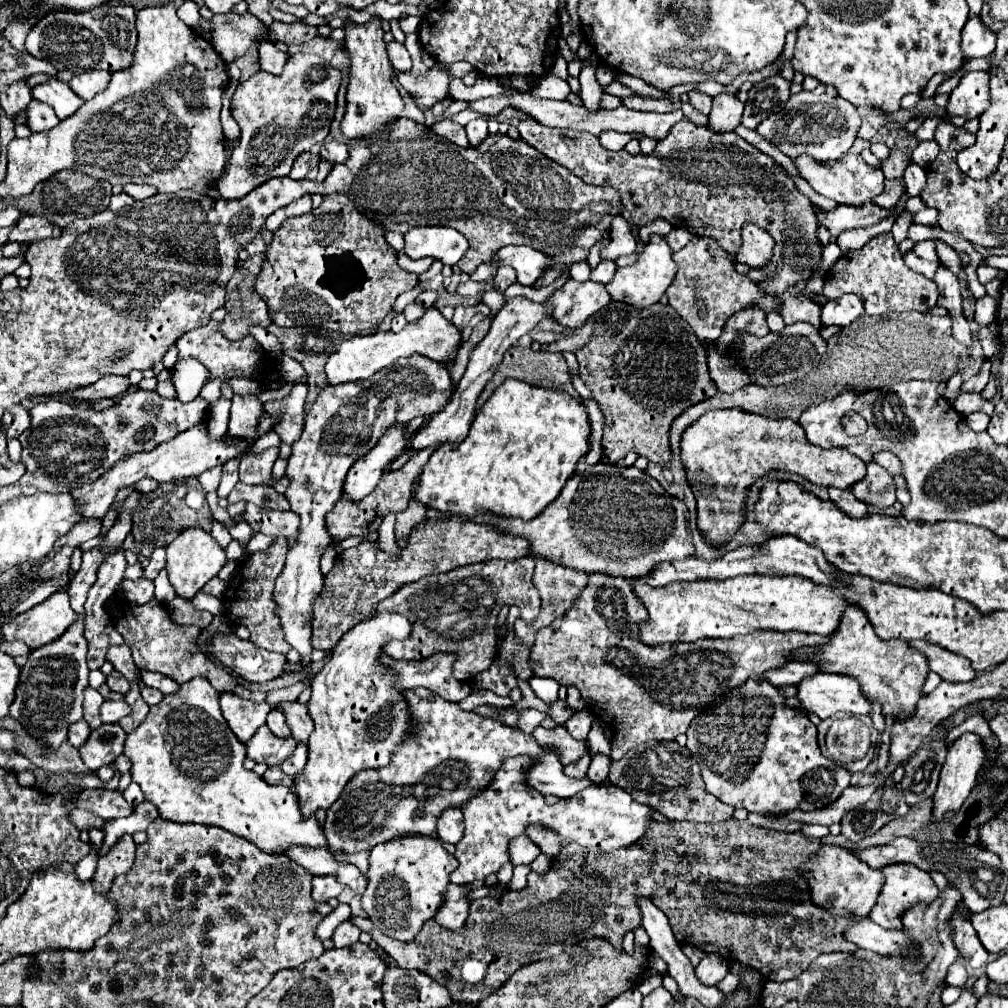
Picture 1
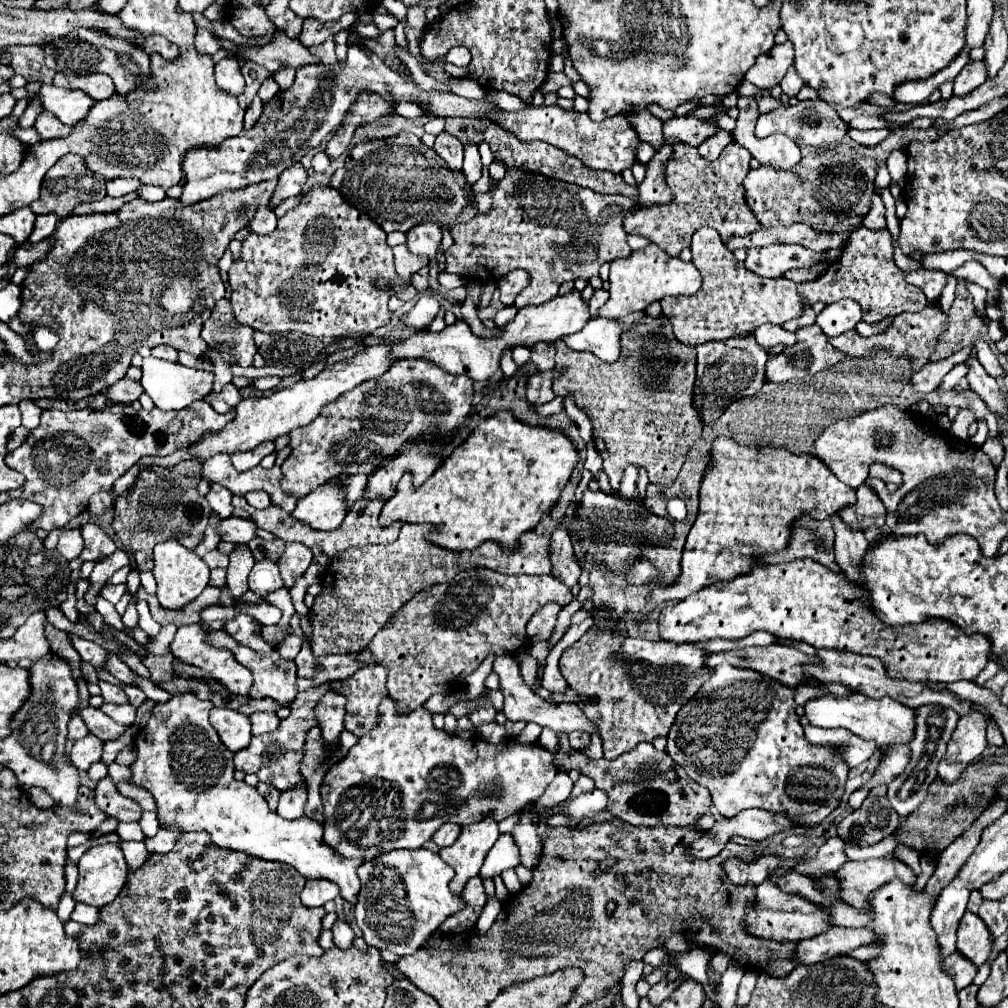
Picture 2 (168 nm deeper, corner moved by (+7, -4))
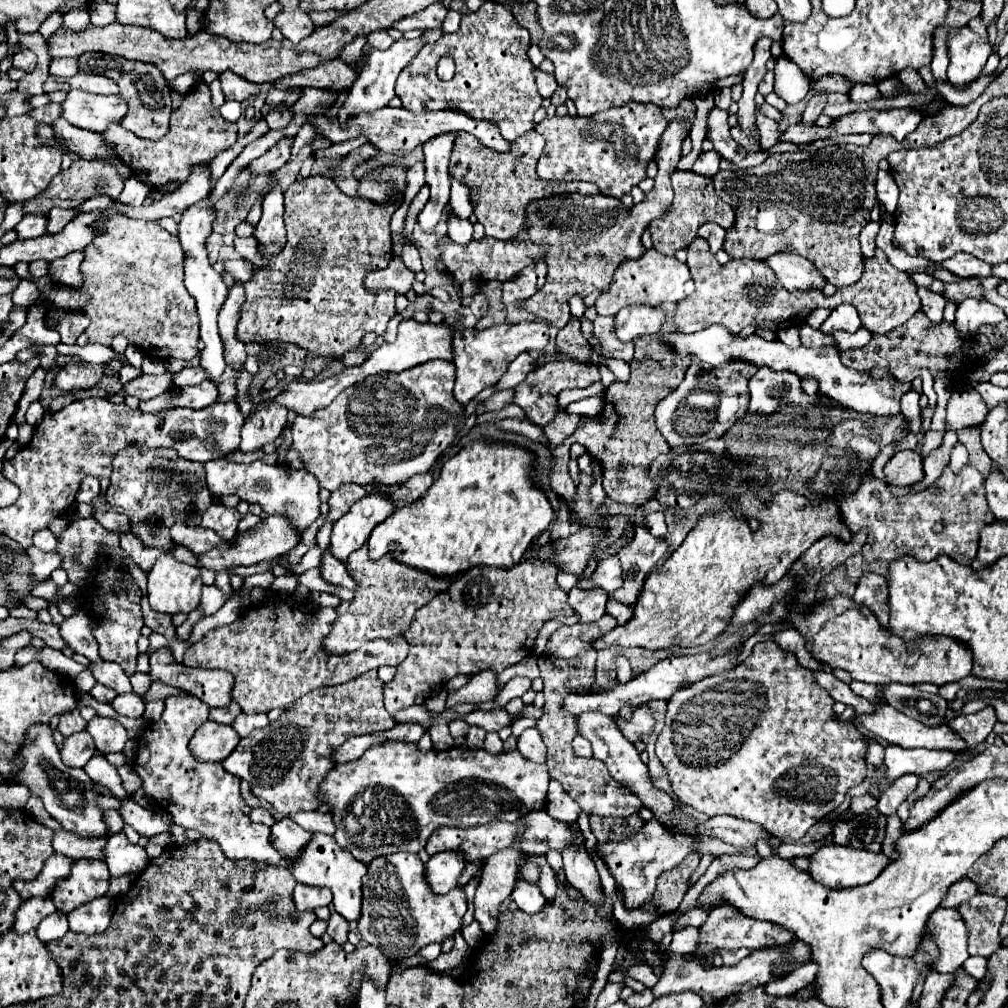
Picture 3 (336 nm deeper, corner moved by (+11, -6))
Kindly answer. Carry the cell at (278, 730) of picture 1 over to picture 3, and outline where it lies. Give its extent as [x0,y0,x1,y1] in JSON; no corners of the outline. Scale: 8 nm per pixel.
[231,714,269,738]

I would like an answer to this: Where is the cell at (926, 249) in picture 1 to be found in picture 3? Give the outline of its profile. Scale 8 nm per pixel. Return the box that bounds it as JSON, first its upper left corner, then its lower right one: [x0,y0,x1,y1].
[917,288,945,324]

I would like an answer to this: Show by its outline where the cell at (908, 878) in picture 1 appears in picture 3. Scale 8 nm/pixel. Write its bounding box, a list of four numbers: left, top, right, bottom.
[809,844,889,888]

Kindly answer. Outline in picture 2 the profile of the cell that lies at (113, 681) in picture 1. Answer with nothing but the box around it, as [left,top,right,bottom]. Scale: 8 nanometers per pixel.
[99,680,127,704]

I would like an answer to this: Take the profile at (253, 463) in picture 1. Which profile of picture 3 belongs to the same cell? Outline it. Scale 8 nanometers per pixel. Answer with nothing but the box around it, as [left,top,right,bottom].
[241,406,287,452]

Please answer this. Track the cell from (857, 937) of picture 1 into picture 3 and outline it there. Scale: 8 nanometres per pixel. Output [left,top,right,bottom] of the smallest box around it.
[653,927,811,1004]

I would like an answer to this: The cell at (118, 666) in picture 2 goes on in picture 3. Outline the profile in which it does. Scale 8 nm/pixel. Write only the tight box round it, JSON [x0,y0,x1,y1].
[61,612,101,662]

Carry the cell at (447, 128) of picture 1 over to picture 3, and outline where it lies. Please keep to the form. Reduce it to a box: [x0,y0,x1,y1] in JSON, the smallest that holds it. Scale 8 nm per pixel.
[449,216,473,244]

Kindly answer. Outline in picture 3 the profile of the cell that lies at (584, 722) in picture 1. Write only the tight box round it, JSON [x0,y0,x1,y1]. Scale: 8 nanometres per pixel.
[573,734,593,756]

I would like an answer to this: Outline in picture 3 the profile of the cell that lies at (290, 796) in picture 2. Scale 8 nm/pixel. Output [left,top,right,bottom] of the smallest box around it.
[271,818,311,858]

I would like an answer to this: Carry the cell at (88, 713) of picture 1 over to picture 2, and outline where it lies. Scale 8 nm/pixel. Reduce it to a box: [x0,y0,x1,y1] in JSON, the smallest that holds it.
[79,706,123,740]

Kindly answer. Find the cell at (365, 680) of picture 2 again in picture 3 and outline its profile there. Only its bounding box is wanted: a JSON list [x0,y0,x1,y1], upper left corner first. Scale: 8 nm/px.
[223,670,395,814]

